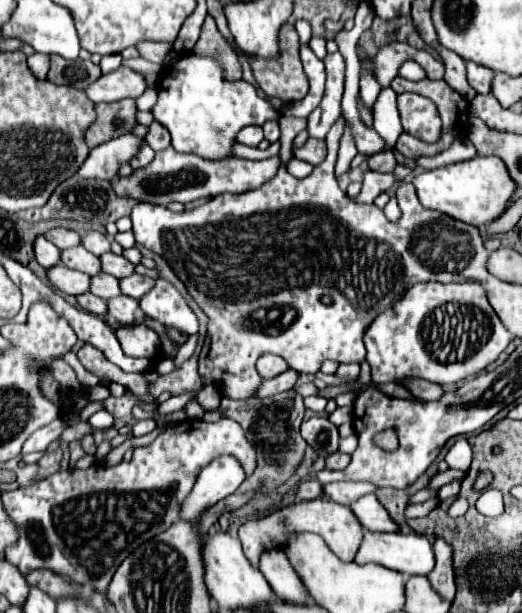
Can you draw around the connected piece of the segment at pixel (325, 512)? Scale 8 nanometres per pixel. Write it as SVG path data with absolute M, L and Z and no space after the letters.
M316 498L316 500L308 500L308 502L296 502L290 506L284 506L264 518L256 518L256 520L246 520L240 526L240 542L244 546L244 554L250 560L252 566L258 566L258 558L262 552L272 550L272 548L284 548L286 544L286 534L288 532L314 532L320 534L324 538L324 542L328 544L328 548L342 560L342 562L350 562L354 560L354 554L362 542L362 524L354 518L352 510L348 506L330 502L326 498Z

